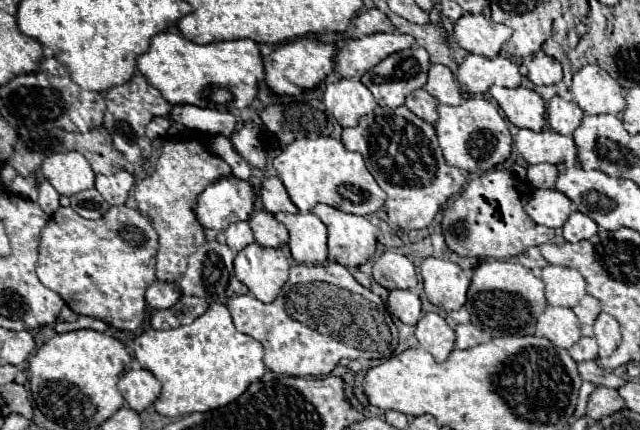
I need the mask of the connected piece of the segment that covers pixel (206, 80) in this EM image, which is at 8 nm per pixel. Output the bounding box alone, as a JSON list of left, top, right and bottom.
[136,32,264,110]

